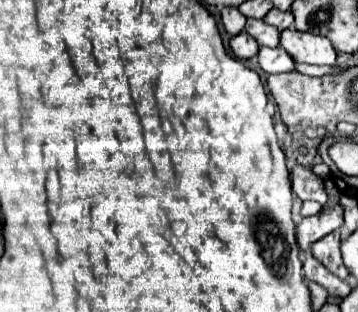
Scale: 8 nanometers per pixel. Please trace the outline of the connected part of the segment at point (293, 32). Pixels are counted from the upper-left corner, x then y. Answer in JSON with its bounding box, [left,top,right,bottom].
[281,28,335,64]

